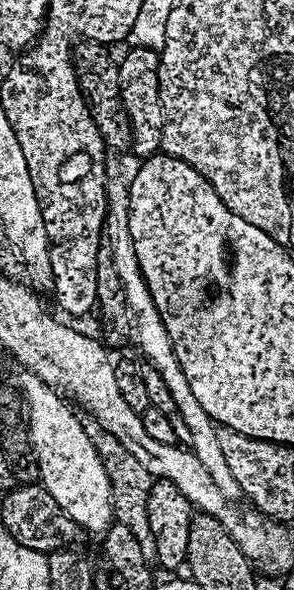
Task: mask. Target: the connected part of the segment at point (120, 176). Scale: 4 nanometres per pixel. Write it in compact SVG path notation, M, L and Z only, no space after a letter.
M115 151L107 157L105 163L105 195L107 196L107 220L105 222L105 239L113 251L113 263L117 267L117 275L121 275L121 283L125 287L125 299L130 316L133 318L133 337L139 340L139 349L144 353L146 364L159 372L165 379L165 387L169 387L169 395L173 395L173 403L177 403L177 411L181 419L185 419L185 427L189 427L189 448L197 459L201 459L201 467L209 471L215 486L224 495L239 493L237 479L229 475L229 467L225 463L225 455L217 443L217 426L211 416L197 403L193 390L189 388L189 379L181 371L177 357L173 351L169 333L161 323L161 317L149 295L149 287L143 278L141 267L137 263L137 255L133 251L133 239L129 235L129 195L133 187L133 179L137 179L140 158L127 151Z

